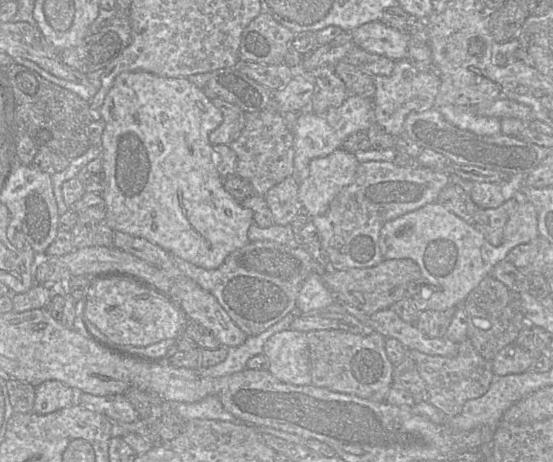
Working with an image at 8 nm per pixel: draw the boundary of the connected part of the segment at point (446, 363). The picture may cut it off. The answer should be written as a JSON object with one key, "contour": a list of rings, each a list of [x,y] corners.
{"contour":[[[468,338],[458,343],[458,353],[454,357],[428,355],[417,350],[409,350],[408,356],[415,362],[419,375],[425,383],[427,402],[444,412],[448,418],[461,413],[466,401],[483,396],[489,390],[494,375],[491,362],[477,352]]]}

